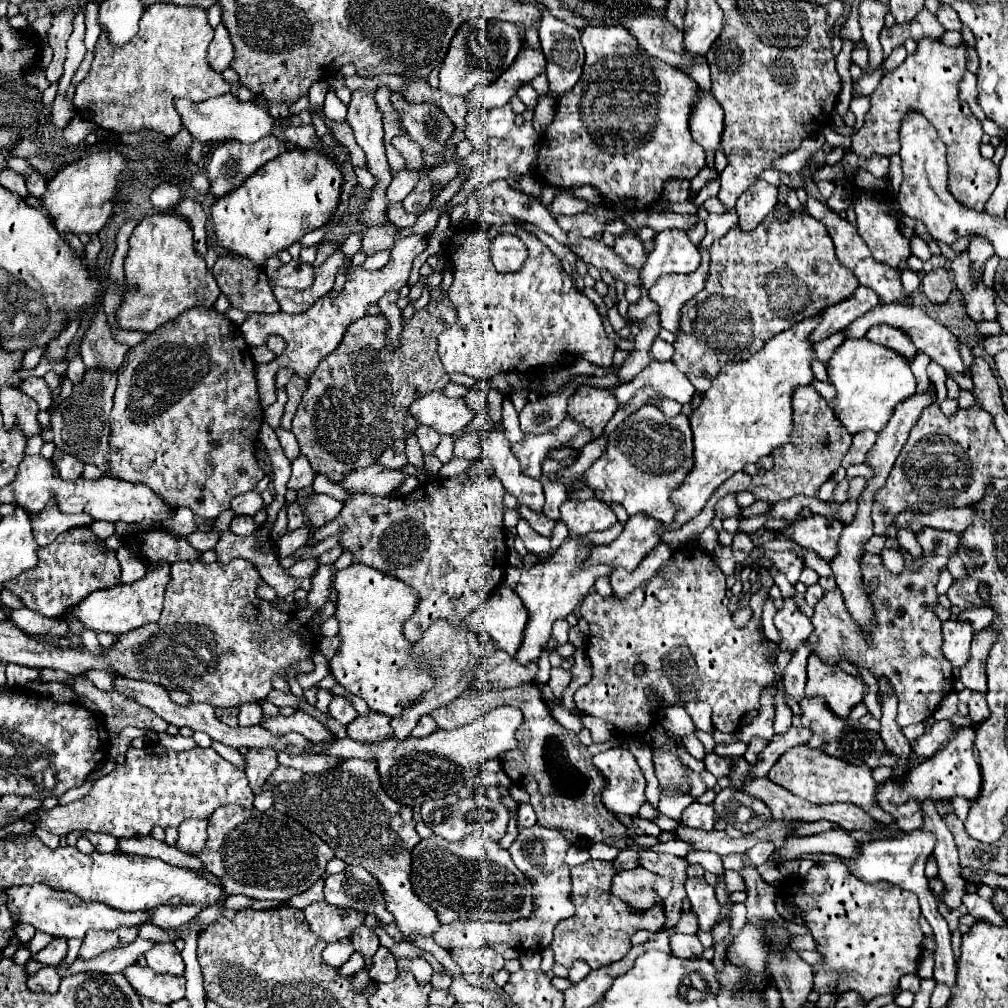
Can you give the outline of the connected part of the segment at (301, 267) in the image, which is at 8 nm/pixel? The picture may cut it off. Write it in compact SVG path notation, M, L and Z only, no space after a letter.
M292 260L284 266L278 268L274 278L268 278L268 284L274 288L276 284L284 286L284 288L294 288L294 290L304 290L308 288L308 284L312 284L314 280L314 266L304 264L300 260Z

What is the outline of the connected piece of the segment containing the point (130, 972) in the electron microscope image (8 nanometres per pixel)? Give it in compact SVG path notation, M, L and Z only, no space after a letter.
M138 964L128 966L122 974L132 984L134 990L138 990L142 996L146 996L154 1002L170 1004L170 1002L184 998L186 984L184 984L182 976L158 974L152 968L142 968Z

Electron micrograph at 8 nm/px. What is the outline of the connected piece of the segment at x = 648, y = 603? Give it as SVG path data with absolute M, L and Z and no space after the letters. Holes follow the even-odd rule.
M688 548L676 554L674 558L656 572L654 578L644 582L632 594L624 598L608 596L602 598L596 592L590 592L582 606L582 618L590 624L586 656L592 664L592 680L578 688L574 694L576 708L588 716L602 718L610 722L616 732L624 736L642 736L656 722L656 714L652 714L652 704L646 702L646 688L652 690L654 698L676 706L680 702L708 702L712 706L712 722L720 732L736 732L740 728L740 720L750 710L756 710L760 704L760 692L764 686L770 686L774 680L772 666L768 664L768 646L760 638L760 616L762 606L772 586L770 574L764 570L764 590L750 598L752 620L738 628L734 626L732 616L722 604L726 596L726 576L712 562L712 558L700 550ZM644 664L644 672L636 674L634 666Z

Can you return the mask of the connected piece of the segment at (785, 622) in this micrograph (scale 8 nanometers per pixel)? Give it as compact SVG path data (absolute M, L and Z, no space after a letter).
M794 598L784 600L784 608L774 616L774 626L780 634L780 650L792 654L796 652L796 648L800 648L800 644L806 642L812 632L810 618L798 612Z

